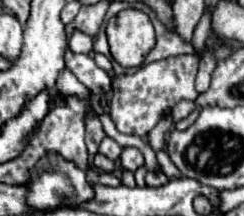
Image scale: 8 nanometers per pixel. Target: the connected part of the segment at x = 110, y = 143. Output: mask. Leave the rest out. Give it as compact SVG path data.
M105 137L103 141L101 141L101 145L99 145L99 153L103 153L105 157L109 157L111 161L115 161L115 159L119 159L119 155L121 155L121 147L117 145L117 141L113 141L111 137Z

